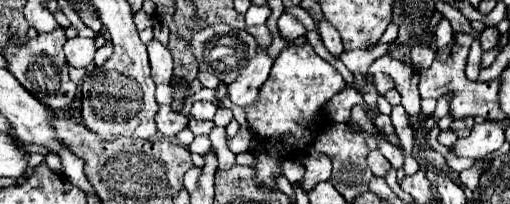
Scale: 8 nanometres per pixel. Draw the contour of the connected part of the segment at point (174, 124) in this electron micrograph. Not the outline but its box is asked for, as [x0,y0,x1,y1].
[155,106,187,136]

